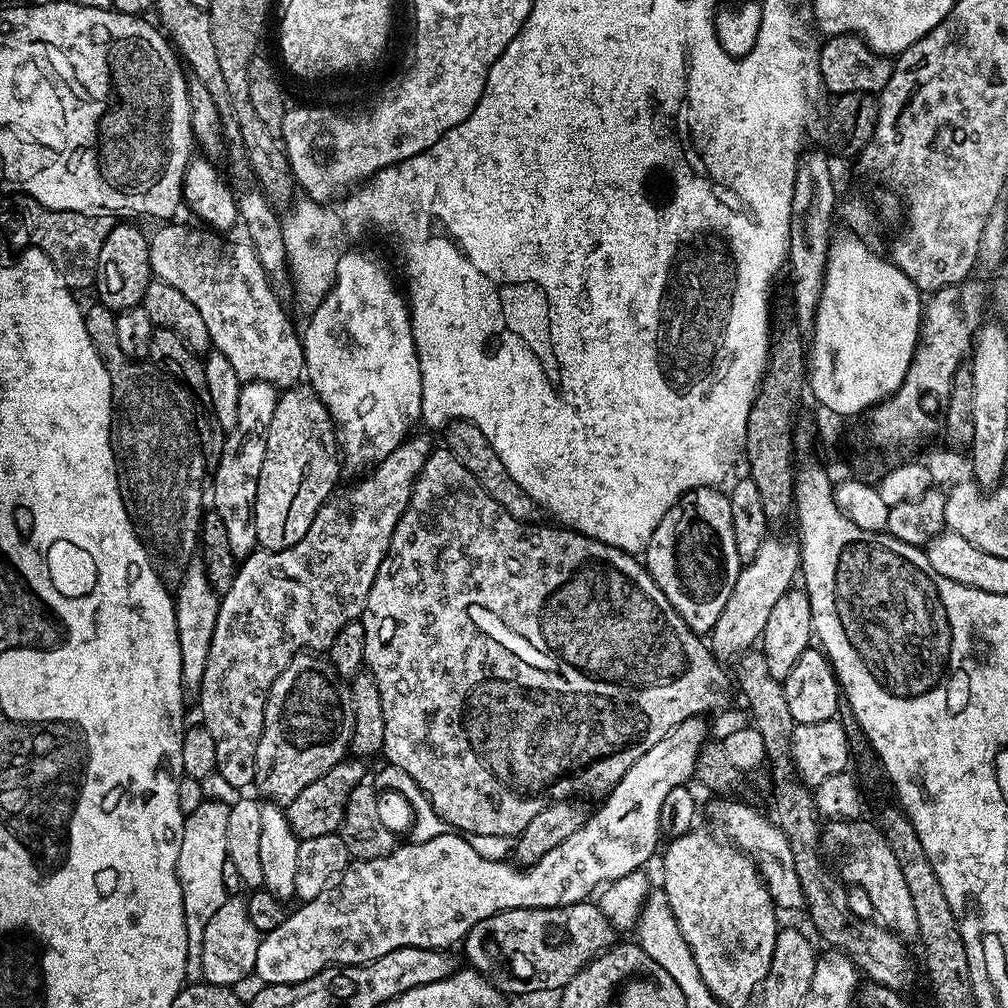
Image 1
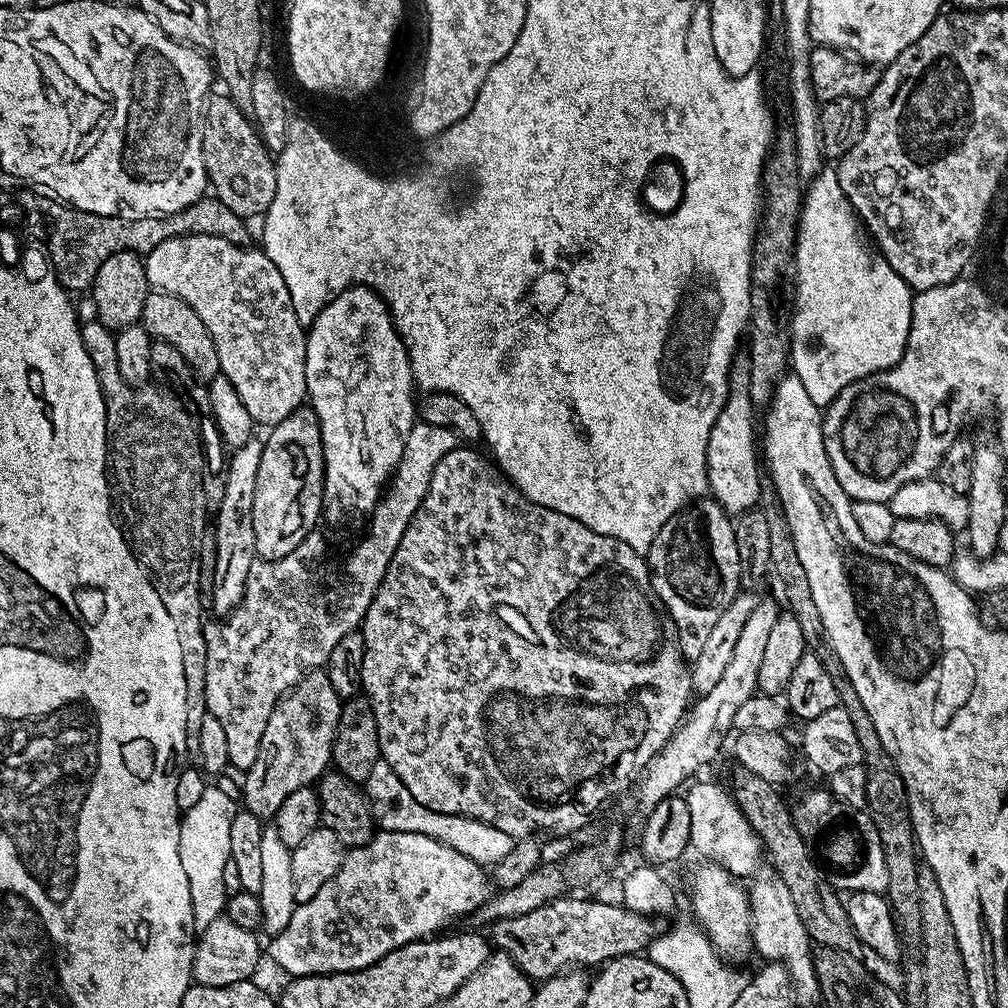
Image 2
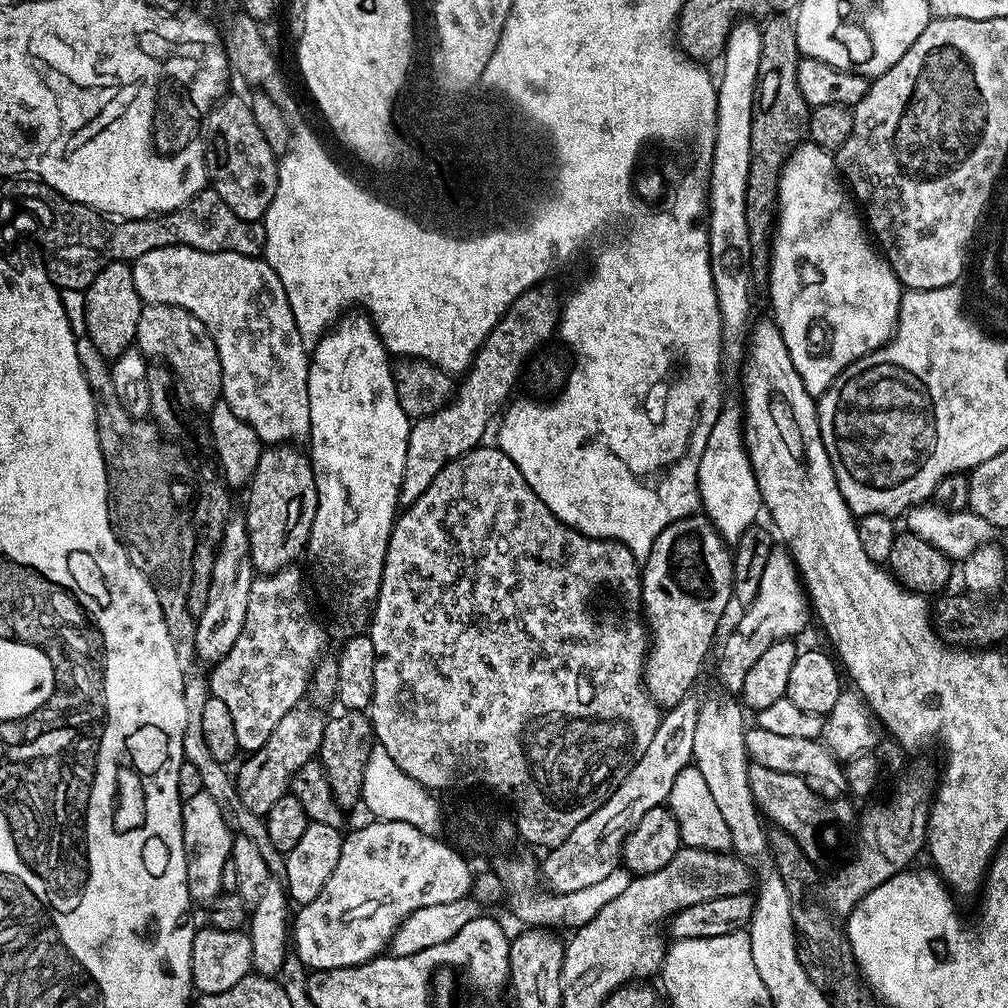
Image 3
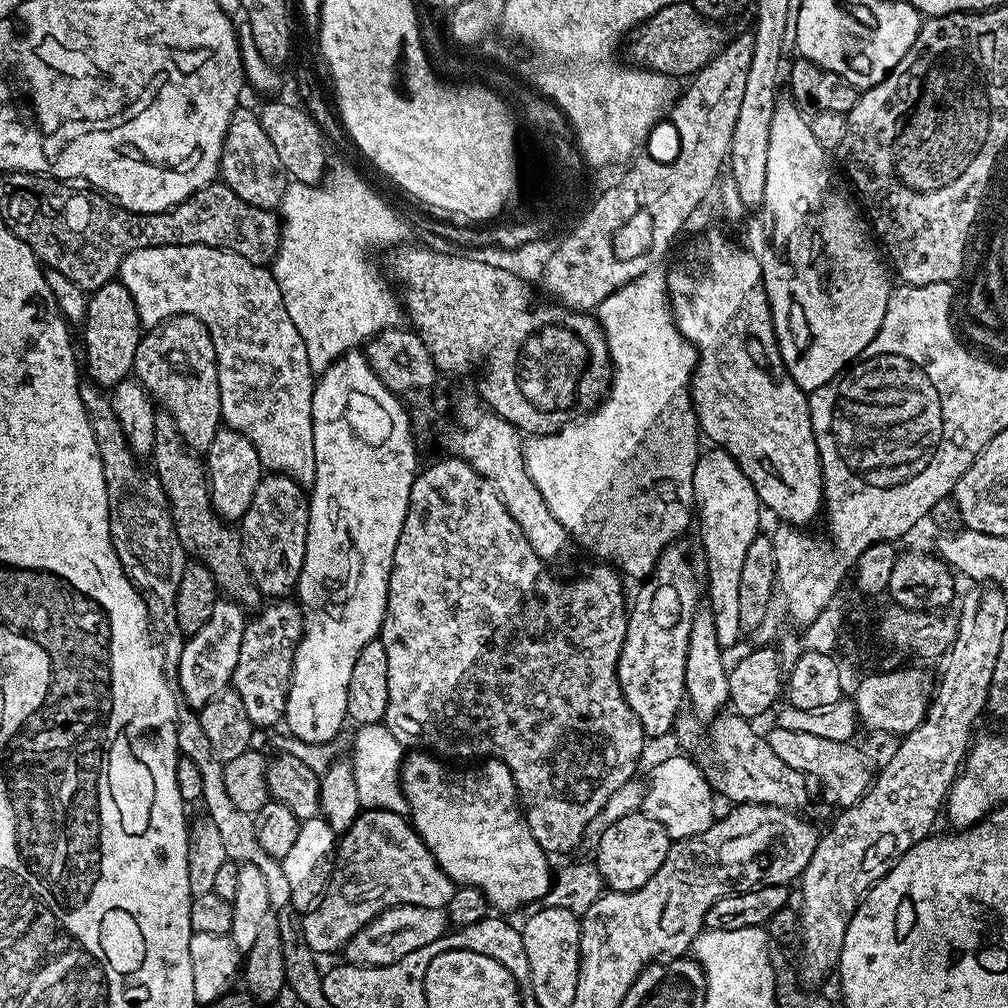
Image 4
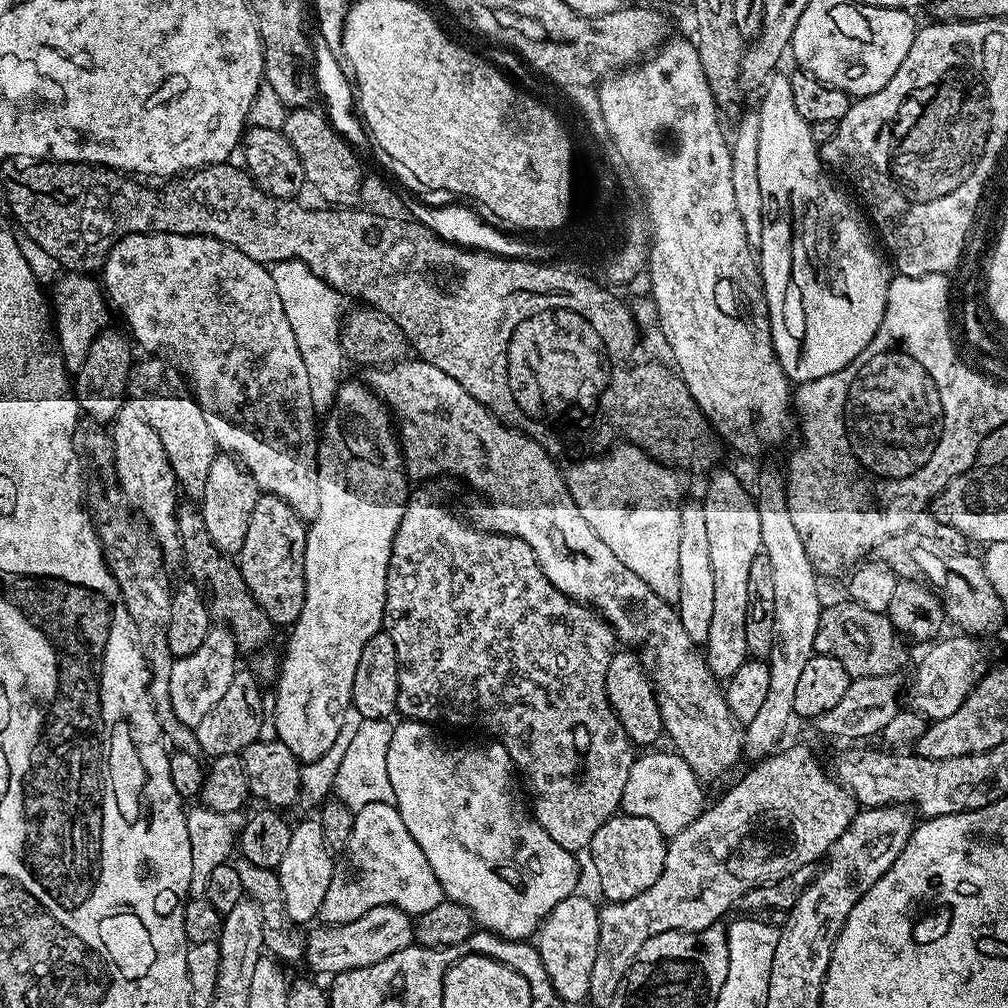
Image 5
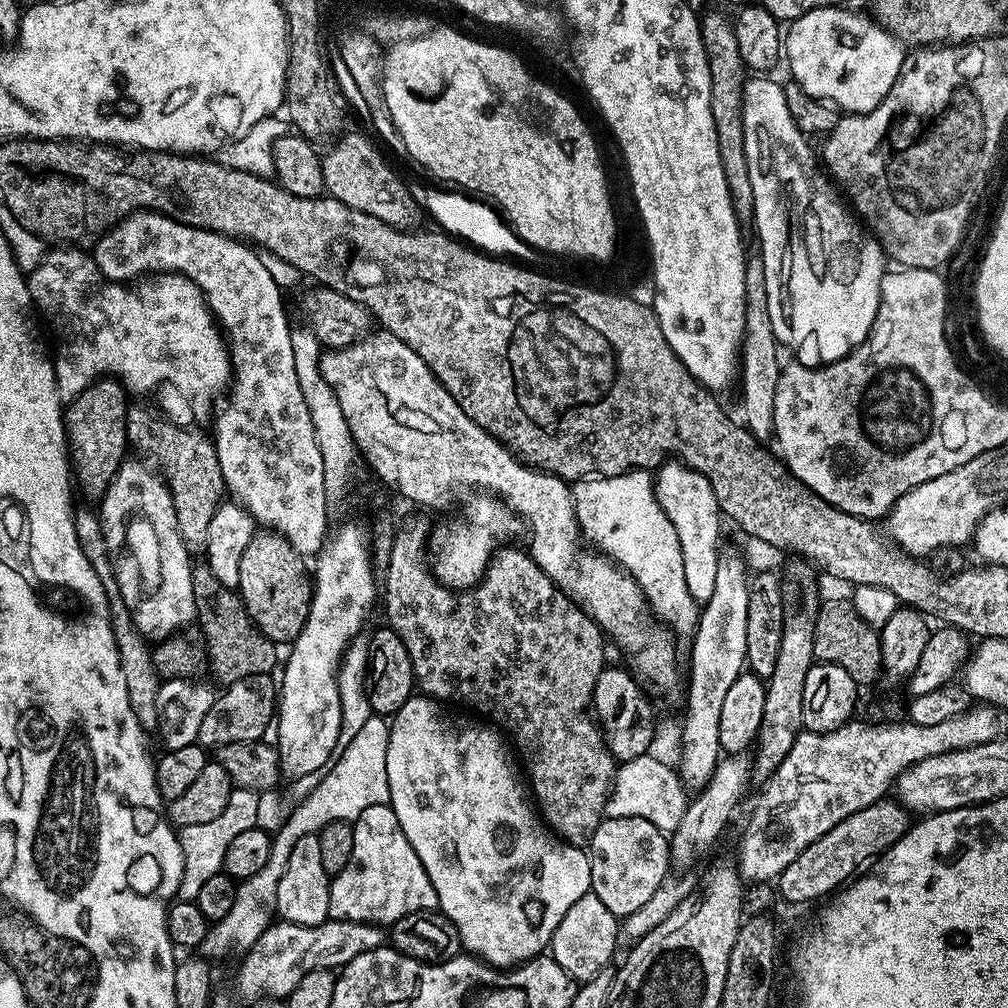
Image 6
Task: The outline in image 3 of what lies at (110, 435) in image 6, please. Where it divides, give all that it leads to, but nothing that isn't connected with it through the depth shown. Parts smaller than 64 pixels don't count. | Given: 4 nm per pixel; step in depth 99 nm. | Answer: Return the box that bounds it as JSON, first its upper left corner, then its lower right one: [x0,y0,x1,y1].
[83,262,142,358]

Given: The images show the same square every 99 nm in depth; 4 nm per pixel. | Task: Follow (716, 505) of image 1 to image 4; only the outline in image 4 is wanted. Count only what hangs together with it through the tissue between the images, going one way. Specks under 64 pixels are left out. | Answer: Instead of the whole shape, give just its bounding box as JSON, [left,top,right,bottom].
[618,538,708,737]

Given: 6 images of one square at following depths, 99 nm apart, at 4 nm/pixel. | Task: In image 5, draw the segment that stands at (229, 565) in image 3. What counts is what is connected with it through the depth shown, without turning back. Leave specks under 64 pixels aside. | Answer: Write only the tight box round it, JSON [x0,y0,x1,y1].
[170,626,238,730]

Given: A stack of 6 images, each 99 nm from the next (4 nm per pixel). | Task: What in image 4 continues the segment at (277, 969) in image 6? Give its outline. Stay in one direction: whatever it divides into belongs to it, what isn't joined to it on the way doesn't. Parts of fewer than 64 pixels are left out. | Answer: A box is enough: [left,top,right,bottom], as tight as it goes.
[342,904,449,968]

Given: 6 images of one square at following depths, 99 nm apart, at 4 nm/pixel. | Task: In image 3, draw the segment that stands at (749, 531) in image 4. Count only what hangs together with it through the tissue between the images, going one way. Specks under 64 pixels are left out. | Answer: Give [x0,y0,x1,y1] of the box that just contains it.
[698,399,762,542]

